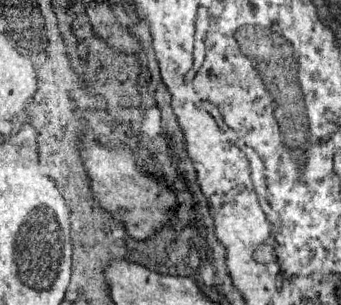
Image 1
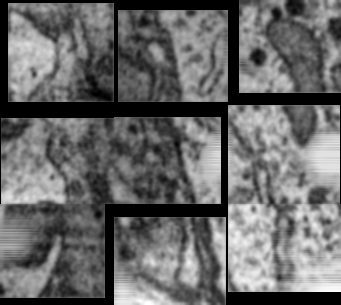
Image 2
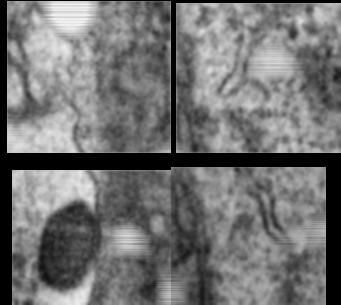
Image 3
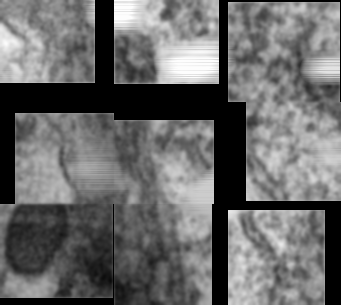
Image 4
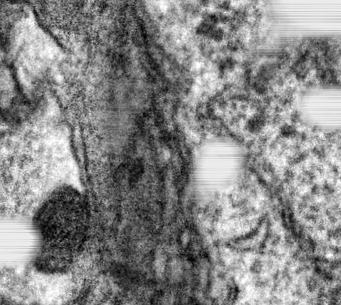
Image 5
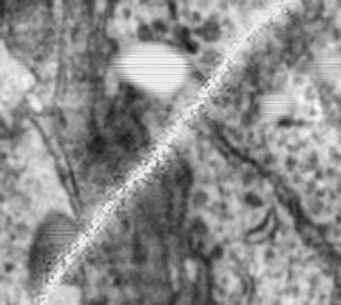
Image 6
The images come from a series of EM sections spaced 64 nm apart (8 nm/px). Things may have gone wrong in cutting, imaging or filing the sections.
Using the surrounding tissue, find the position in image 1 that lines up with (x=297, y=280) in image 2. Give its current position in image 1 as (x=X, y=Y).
(x=298, y=289)

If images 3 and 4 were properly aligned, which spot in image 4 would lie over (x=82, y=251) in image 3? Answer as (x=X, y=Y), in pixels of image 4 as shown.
(x=50, y=241)

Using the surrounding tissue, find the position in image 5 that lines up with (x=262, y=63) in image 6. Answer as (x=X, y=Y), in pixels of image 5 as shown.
(x=273, y=73)

